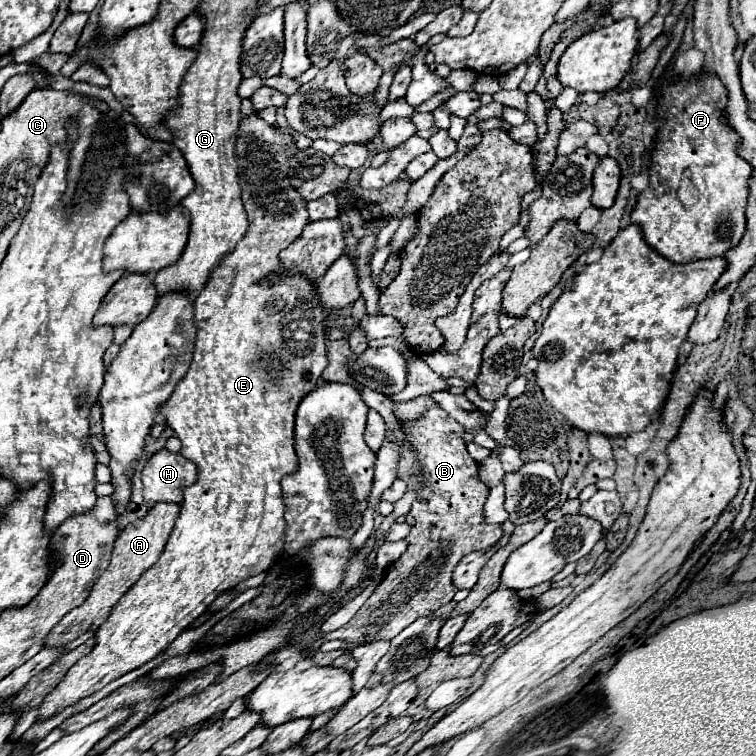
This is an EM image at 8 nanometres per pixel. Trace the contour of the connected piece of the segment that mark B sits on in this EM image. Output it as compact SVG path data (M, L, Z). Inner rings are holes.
M431 406L427 414L411 422L401 422L407 444L419 456L421 488L411 504L411 514L417 524L411 528L405 554L387 568L385 578L357 610L351 622L343 628L323 634L325 640L345 640L351 644L363 644L373 640L391 640L411 622L421 616L429 616L443 604L451 602L457 588L451 574L459 560L471 552L487 550L499 542L503 530L499 524L487 524L483 506L489 496L489 488L479 480L479 464L469 456L463 442L463 426L445 414L439 406Z

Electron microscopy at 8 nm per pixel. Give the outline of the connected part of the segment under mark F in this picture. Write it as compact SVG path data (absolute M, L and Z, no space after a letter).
M709 72L687 78L681 76L663 84L659 92L659 128L655 134L655 146L651 150L649 186L639 194L637 206L631 212L631 220L641 226L645 242L655 248L655 252L677 264L723 256L729 248L739 244L745 232L745 204L753 168L747 160L739 158L739 134L731 132L723 120L725 106L727 88L715 74Z

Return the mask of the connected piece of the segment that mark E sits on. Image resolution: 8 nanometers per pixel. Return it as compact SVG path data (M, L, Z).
M257 114L241 122L237 162L243 204L249 216L249 230L243 236L243 242L239 242L239 246L235 246L235 250L231 250L231 254L227 254L227 258L215 266L211 282L207 282L203 294L195 298L197 338L193 360L187 374L173 390L171 398L161 406L161 414L167 418L167 426L181 440L181 456L197 464L199 478L193 486L185 488L181 514L161 558L113 606L109 618L95 632L95 648L75 666L71 666L59 686L55 686L53 694L45 698L45 702L39 706L37 722L55 716L63 708L79 702L85 696L91 696L119 676L153 660L195 618L207 610L219 592L265 572L283 548L285 504L281 498L281 478L293 474L293 470L299 468L293 450L295 410L303 396L317 388L321 372L327 366L327 314L319 304L315 284L303 276L263 282L267 274L277 270L279 252L299 238L309 220L307 202L285 180L285 174L289 172L289 160L295 152L295 140L265 124Z

